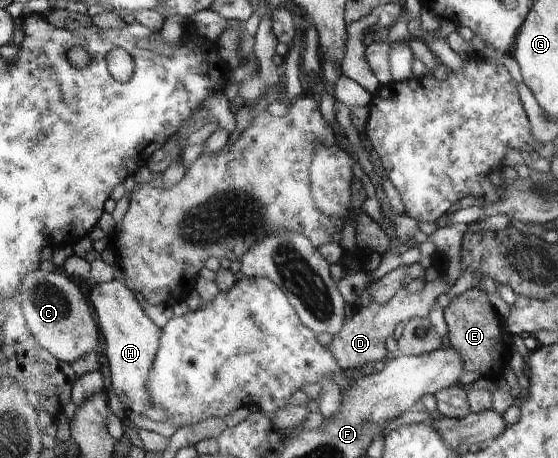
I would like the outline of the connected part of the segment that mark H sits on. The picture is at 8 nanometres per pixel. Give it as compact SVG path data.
M113 280L97 285L90 294L94 308L97 309L101 331L105 335L103 355L111 368L114 392L124 404L127 413L145 415L147 409L154 407L150 388L152 371L156 367L164 328L159 327L141 307L137 295L123 280Z

